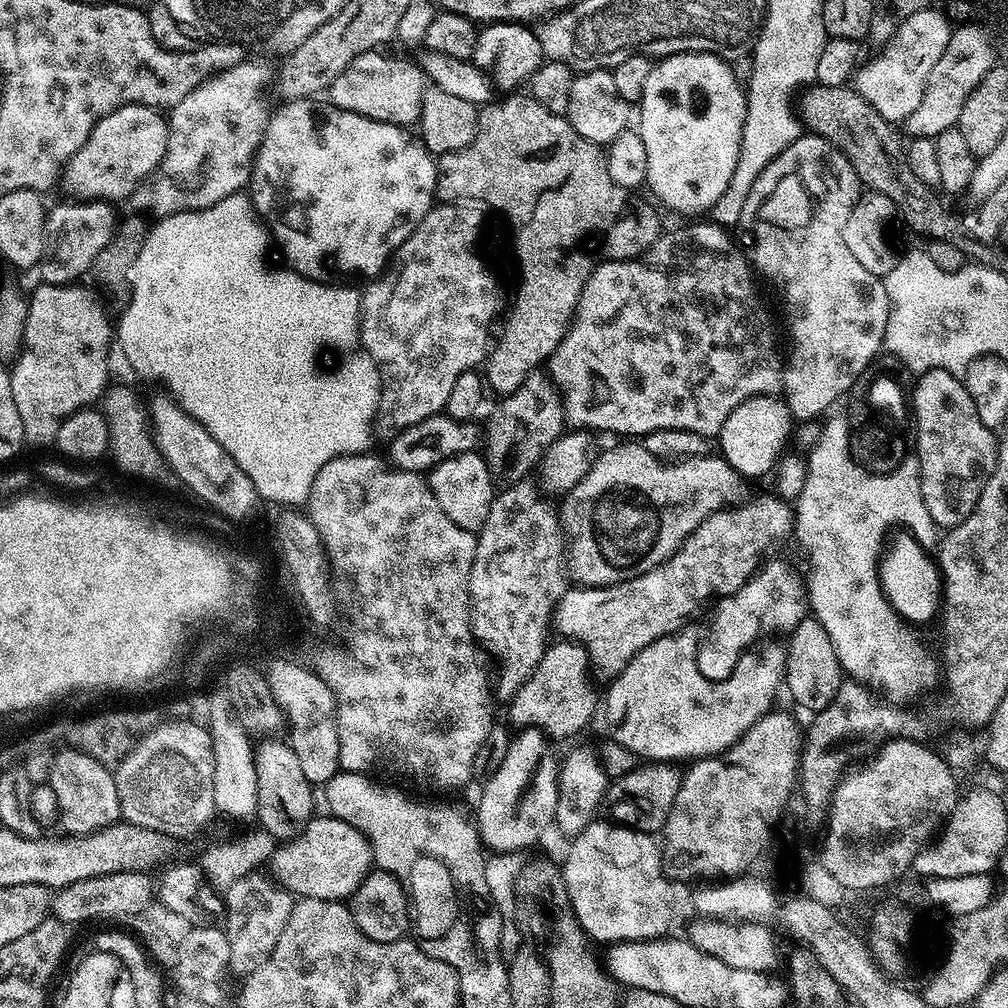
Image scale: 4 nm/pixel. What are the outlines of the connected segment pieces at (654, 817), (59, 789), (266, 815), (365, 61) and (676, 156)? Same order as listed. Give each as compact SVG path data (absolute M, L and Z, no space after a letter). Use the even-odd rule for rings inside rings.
M644 762L634 770L615 777L608 785L604 804L609 808L613 821L634 826L640 832L656 834L661 831L674 806L674 798L680 789L682 772L672 762Z
M71 746L61 747L55 753L46 783L58 797L58 806L60 807L58 824L59 827L64 827L61 829L65 833L73 836L84 836L88 832L97 832L100 828L108 828L109 825L117 823L121 819L115 775L110 771L109 765L99 764L86 752L80 752L79 749Z
M264 738L261 744L257 743L254 748L254 770L258 774L258 802L256 803L255 819L258 821L259 827L268 831L277 841L283 842L291 840L292 837L298 835L308 825L309 820L313 819L312 812L312 792L314 786L306 778L306 774L302 774L302 766L298 762L298 754L294 754L292 745L287 739L270 740L274 738Z
M384 50L358 54L358 58L354 58L354 62L350 62L350 66L346 66L346 70L334 78L326 93L327 99L342 110L350 110L378 122L401 126L419 125L422 94L426 94L430 85L420 65L408 60L387 56Z
M676 52L673 56L663 57L659 62L653 63L650 70L650 79L646 81L646 90L642 90L642 98L638 105L638 131L642 142L646 142L646 170L648 178L646 188L649 188L666 207L672 212L685 212L688 218L692 218L695 212L707 213L722 198L722 194L730 186L730 178L734 174L734 166L738 162L738 150L742 142L742 126L746 122L746 102L748 101L745 89L732 65L721 56L715 56L709 52Z

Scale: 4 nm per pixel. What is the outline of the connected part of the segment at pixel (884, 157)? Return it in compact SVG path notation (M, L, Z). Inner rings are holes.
M813 83L799 93L798 115L811 135L820 136L833 144L851 162L857 178L867 191L886 194L886 198L894 202L899 219L904 219L914 231L921 232L929 241L953 243L975 263L991 266L997 263L993 249L973 240L969 229L960 225L959 218L936 197L933 188L914 178L914 170L910 170L910 162L906 162L906 144L903 139L900 141L901 133L896 133L892 129L895 128L893 121L882 118L882 114L878 114L866 98L856 93L855 87L839 88Z

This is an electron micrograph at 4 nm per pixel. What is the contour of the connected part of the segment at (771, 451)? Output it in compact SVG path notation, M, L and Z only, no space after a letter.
M779 395L751 396L734 410L730 410L730 418L726 418L718 437L718 452L741 477L764 476L771 468L773 471L785 455L784 447L788 444L788 435L791 432L793 435L794 417Z

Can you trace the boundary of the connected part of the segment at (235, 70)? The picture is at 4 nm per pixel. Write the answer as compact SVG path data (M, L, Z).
M241 62L217 72L205 84L190 90L190 94L186 94L186 98L182 98L182 102L178 102L167 113L166 154L160 165L128 197L127 207L132 207L129 209L136 214L163 218L179 212L209 208L222 202L222 198L243 193L252 179L252 161L256 149L260 147L269 115L270 108L264 105L264 72L258 65Z

